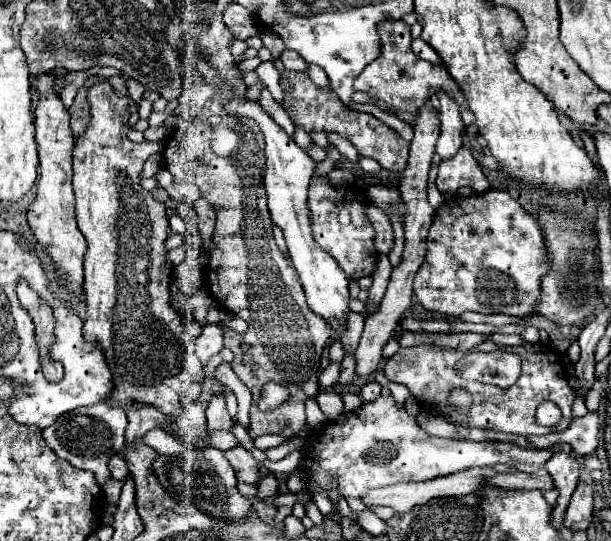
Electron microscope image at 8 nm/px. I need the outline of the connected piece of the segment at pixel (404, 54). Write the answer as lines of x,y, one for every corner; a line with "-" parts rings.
382,20
382,22
378,22
378,34
380,34
380,54
378,54
378,58
374,62
370,62
362,70
362,74
358,74
358,78
354,80
354,90
362,90
362,92
368,92
368,94
376,96
378,100
386,102
388,108
398,118
402,118
404,122
412,124
416,114
418,114
418,110
424,106
424,102
438,88
442,88
460,104
460,112
462,112
464,124
470,126
474,122
474,114
470,114
458,84
452,80
452,76
446,72
446,68
430,64
430,62
418,58
412,52
410,26
404,20

